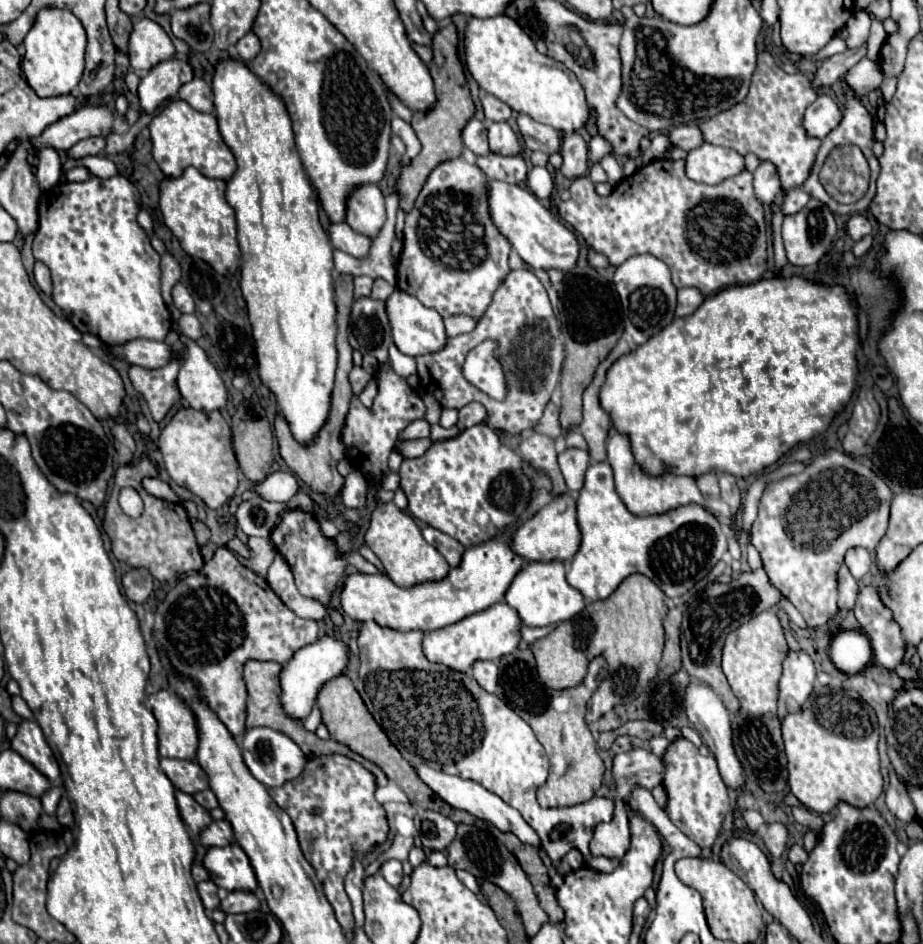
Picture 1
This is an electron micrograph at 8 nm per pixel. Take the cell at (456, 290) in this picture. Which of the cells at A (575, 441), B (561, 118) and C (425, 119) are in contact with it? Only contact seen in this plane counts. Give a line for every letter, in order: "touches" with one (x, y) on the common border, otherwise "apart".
A: apart
B: apart
C: touches (427, 178)

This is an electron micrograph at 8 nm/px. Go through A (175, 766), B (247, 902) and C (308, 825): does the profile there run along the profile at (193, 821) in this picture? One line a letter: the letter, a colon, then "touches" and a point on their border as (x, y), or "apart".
A: touches (184, 792)
B: apart
C: apart

